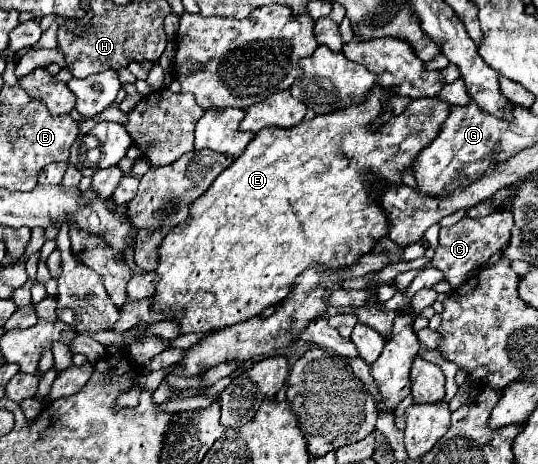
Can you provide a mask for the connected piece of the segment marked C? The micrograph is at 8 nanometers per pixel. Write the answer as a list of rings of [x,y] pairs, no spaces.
[[[495,211],[483,219],[465,217],[451,227],[443,227],[439,233],[439,245],[433,255],[433,267],[437,267],[451,283],[451,287],[457,289],[471,271],[485,265],[493,253],[499,253],[509,245],[509,233],[513,225],[514,220],[509,211]]]

